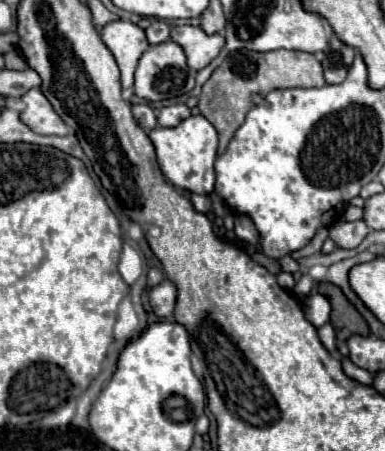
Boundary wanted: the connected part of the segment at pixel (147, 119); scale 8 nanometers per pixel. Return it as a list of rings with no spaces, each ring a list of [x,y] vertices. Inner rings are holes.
[[[134,105],[132,107],[132,113],[134,113],[134,119],[138,121],[138,125],[142,129],[154,129],[158,125],[158,119],[156,119],[156,111],[150,107],[150,105]]]

